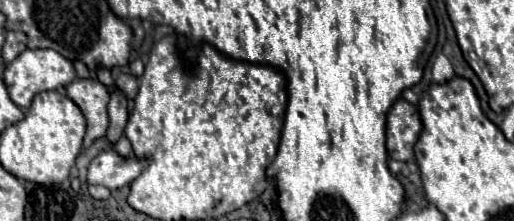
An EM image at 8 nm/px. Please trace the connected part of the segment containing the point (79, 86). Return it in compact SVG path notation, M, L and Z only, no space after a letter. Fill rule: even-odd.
M75 79L67 85L67 95L77 103L77 107L83 111L87 119L87 135L83 141L83 149L89 149L93 141L105 137L105 131L109 127L107 117L107 103L109 93L103 83L93 79Z

